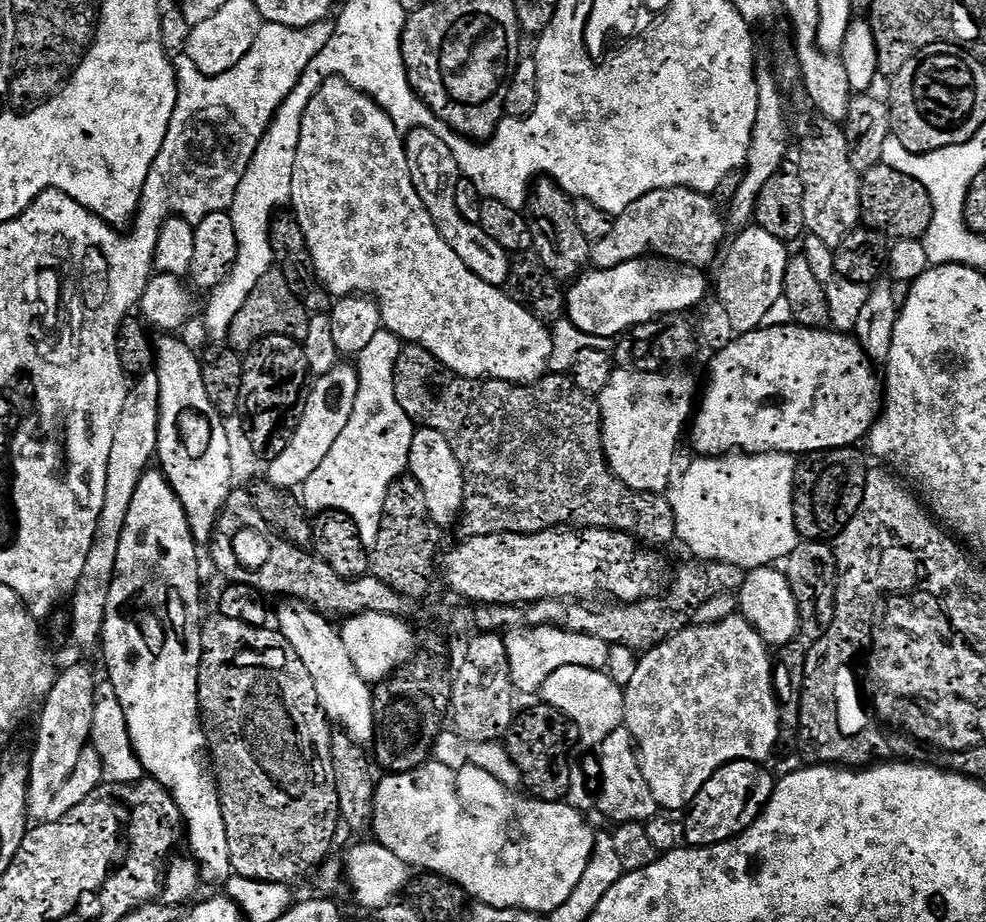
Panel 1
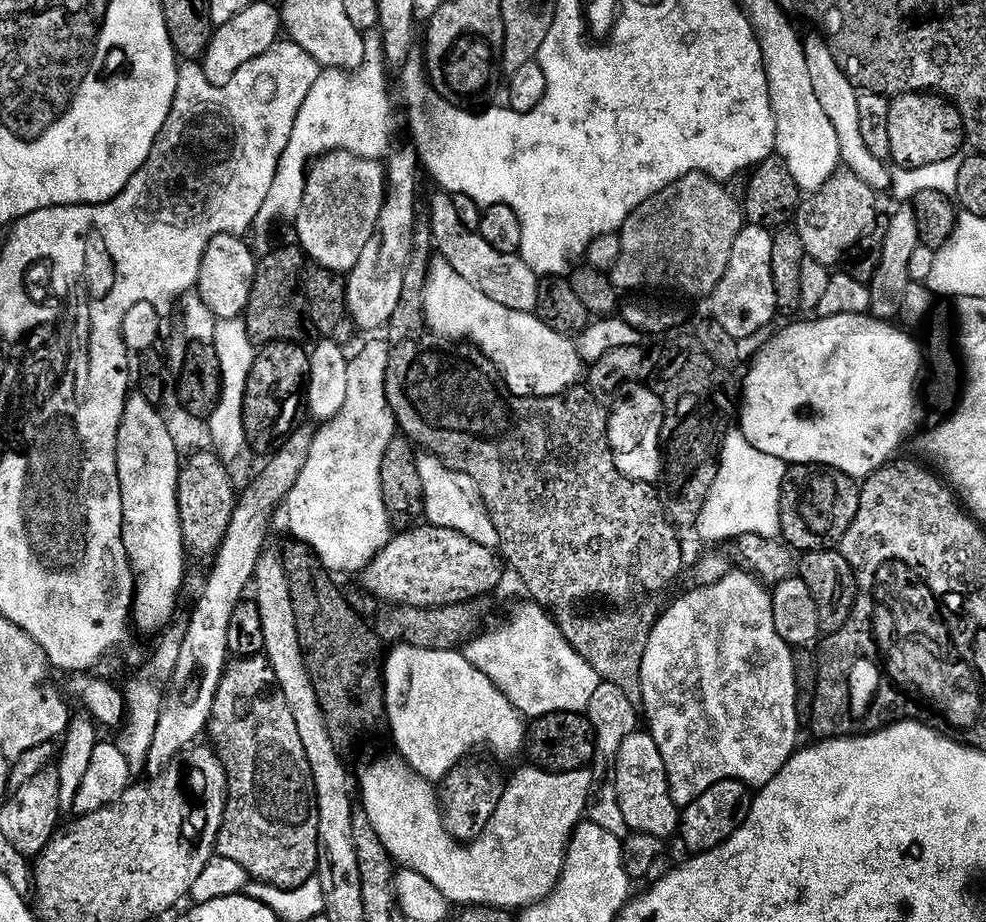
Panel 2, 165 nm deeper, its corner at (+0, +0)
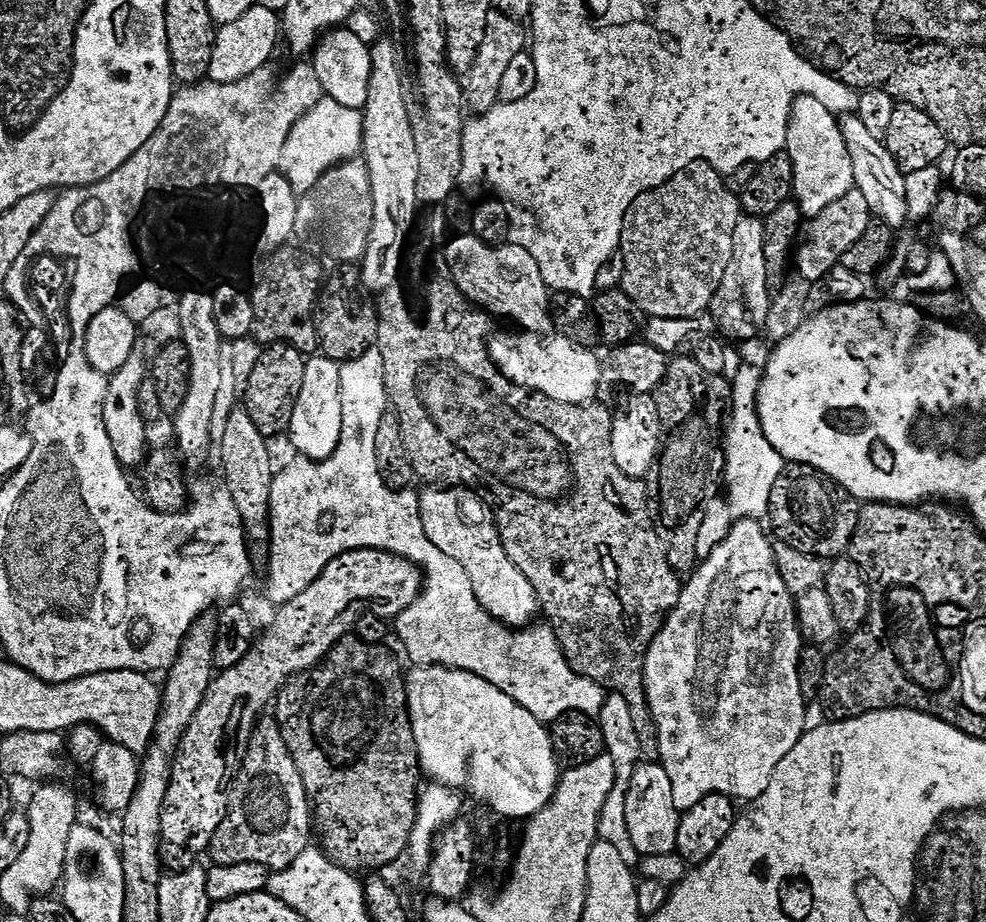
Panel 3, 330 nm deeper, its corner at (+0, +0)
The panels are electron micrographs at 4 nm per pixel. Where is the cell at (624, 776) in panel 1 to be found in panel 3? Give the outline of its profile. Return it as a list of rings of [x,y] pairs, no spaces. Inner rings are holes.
[[[642,762],[637,766],[626,794],[626,827],[630,829],[630,842],[634,842],[641,857],[676,852],[681,815],[678,806],[674,806],[674,786],[670,786],[670,774],[666,774],[664,765]]]

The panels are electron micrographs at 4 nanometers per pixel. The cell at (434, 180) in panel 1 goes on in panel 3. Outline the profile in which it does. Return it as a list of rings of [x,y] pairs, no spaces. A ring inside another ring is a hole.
[[[456,234],[447,241],[448,268],[457,286],[473,304],[487,310],[493,317],[513,320],[517,329],[548,334],[553,331],[550,289],[538,270],[538,262],[514,243],[493,246],[482,243],[477,236]]]

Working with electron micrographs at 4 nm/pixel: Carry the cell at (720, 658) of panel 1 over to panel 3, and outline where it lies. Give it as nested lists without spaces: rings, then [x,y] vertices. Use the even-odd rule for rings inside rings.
[[[740,518],[733,523],[726,540],[687,577],[686,583],[680,589],[678,606],[674,606],[674,610],[668,613],[667,622],[646,654],[644,693],[648,695],[648,705],[658,726],[658,760],[664,765],[666,774],[670,774],[670,786],[674,786],[674,806],[678,806],[682,814],[698,806],[698,802],[702,802],[702,798],[707,796],[730,796],[737,801],[745,800],[744,802],[758,799],[766,786],[770,786],[770,778],[774,778],[778,762],[782,762],[782,758],[786,758],[786,754],[790,754],[790,750],[794,750],[794,746],[798,746],[798,742],[804,737],[806,699],[804,700],[804,688],[800,685],[800,621],[796,616],[795,599],[790,590],[786,590],[786,582],[782,582],[773,541],[768,541],[760,524],[763,523],[756,518]]]

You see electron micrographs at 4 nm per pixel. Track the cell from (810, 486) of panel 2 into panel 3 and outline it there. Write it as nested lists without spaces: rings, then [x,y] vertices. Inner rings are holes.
[[[792,464],[772,488],[767,519],[772,520],[783,543],[828,562],[843,557],[849,551],[861,507],[861,501],[855,500],[845,488],[816,468]]]

